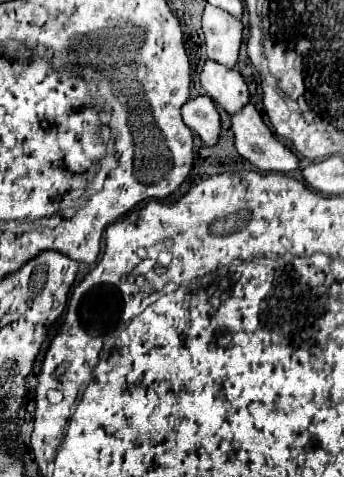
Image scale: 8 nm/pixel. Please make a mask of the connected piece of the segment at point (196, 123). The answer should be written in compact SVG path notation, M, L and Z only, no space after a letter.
M198 96L182 108L182 118L206 146L214 146L220 138L220 114L208 96Z

